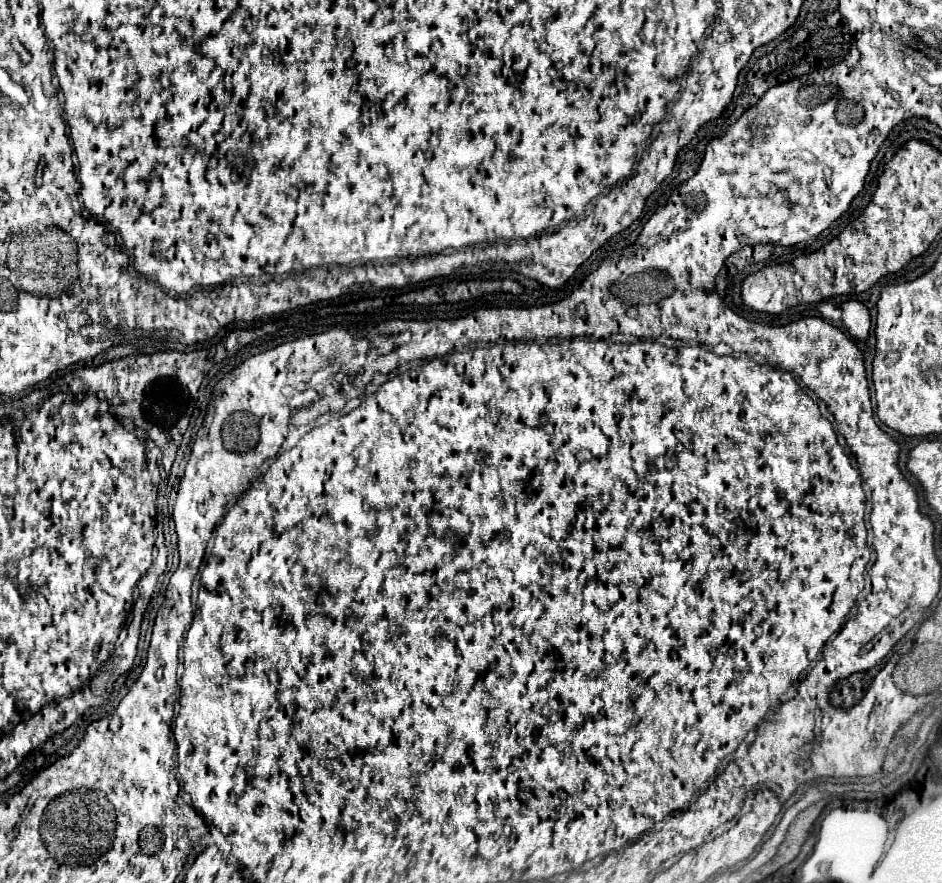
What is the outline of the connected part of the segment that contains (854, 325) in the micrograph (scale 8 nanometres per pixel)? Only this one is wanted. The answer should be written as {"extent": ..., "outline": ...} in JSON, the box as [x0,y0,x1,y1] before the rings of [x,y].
{"extent":[842,302,870,340],"outline":[[[844,302],[842,304],[842,320],[848,332],[856,340],[866,340],[870,330],[870,314],[862,302]]]}

